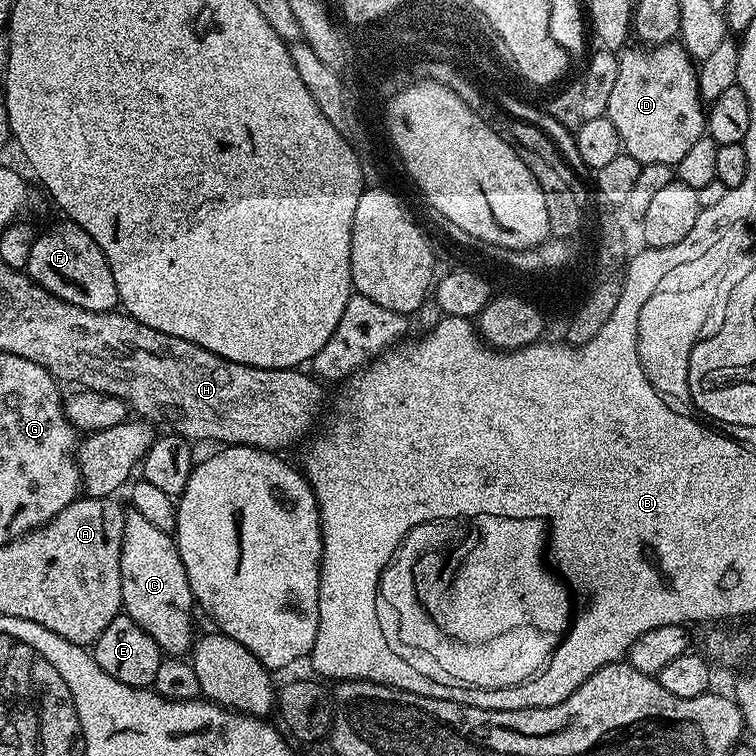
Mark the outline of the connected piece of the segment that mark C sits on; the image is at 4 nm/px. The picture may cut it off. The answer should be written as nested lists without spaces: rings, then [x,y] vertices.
[[[135,510],[129,511],[124,518],[120,573],[123,611],[131,620],[138,622],[138,626],[142,626],[142,630],[146,630],[154,642],[158,642],[161,653],[183,657],[194,643],[194,601],[190,582],[186,578],[186,566],[175,539],[155,528],[151,522],[146,522],[146,518]]]

